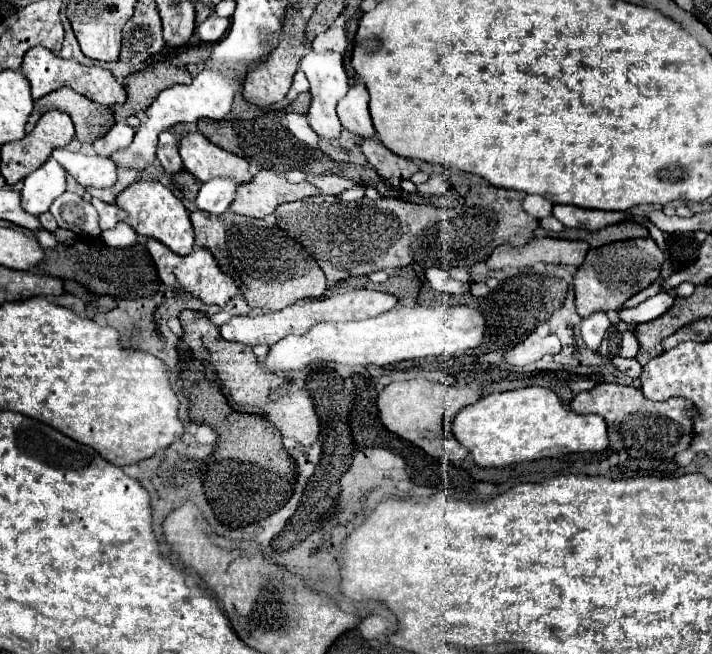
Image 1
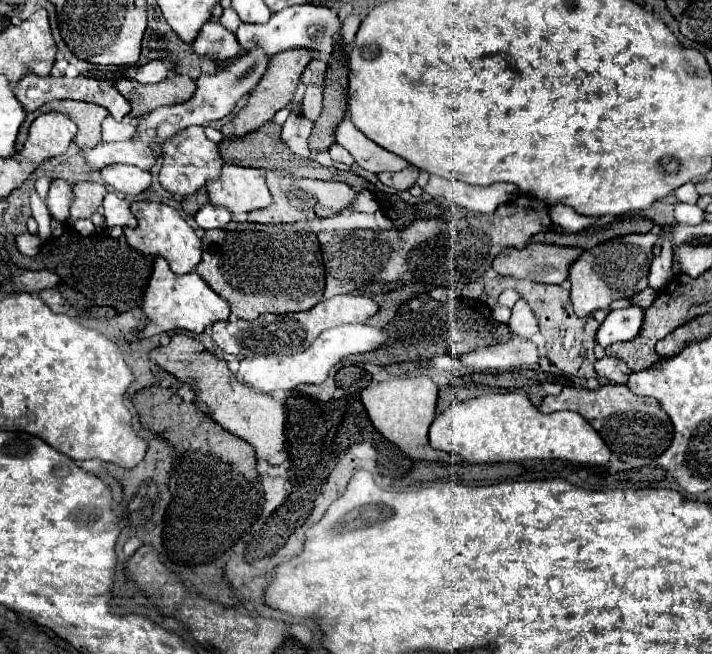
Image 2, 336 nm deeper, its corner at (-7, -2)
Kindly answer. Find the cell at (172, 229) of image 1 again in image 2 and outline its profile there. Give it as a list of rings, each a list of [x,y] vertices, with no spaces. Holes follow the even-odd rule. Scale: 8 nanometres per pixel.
[[[131,202],[131,212],[135,214],[139,226],[135,230],[125,228],[125,238],[131,248],[143,252],[143,254],[153,254],[153,256],[163,256],[171,270],[175,274],[187,274],[191,272],[199,260],[201,260],[201,238],[195,234],[195,230],[185,222],[185,218],[171,206],[159,204],[159,202]]]

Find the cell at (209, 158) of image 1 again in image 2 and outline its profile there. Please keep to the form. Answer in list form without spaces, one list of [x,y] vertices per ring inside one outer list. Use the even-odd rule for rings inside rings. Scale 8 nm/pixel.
[[[225,164],[221,176],[207,182],[207,192],[213,206],[227,206],[233,214],[253,212],[271,204],[271,194],[259,168]]]

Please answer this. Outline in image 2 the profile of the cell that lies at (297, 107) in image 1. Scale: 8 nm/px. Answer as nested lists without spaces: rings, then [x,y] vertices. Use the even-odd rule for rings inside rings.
[[[267,122],[263,124],[259,130],[245,134],[241,138],[225,138],[219,142],[219,154],[227,164],[239,164],[243,167],[260,168],[263,170],[278,169],[291,172],[295,176],[305,176],[305,178],[319,178],[319,180],[341,180],[349,186],[365,186],[365,188],[373,188],[367,180],[363,180],[361,176],[357,176],[355,172],[341,172],[337,168],[325,168],[321,164],[317,164],[315,160],[309,158],[301,158],[295,156],[289,146],[281,140],[281,126],[275,122]]]

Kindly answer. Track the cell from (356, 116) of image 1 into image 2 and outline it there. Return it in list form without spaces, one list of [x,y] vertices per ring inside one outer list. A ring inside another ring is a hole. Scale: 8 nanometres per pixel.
[[[349,116],[343,118],[343,122],[337,126],[337,136],[335,140],[345,146],[349,150],[349,154],[355,158],[355,162],[373,172],[373,174],[379,174],[379,172],[399,172],[399,170],[405,170],[409,168],[411,164],[403,158],[399,158],[397,154],[381,148],[379,144],[375,144],[373,140],[369,140],[361,130],[357,130],[351,122]]]

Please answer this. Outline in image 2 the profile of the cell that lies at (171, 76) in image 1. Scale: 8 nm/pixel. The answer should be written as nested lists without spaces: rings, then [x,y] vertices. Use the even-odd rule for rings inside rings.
[[[173,74],[155,84],[141,84],[129,78],[123,78],[115,84],[115,88],[129,100],[131,104],[131,118],[149,114],[151,110],[165,106],[165,104],[179,104],[189,100],[195,94],[195,82],[189,76]]]

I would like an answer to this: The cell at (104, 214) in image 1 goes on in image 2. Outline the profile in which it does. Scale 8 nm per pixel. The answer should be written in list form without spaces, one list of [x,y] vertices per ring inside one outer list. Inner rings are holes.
[[[109,192],[103,200],[103,216],[109,224],[109,228],[113,226],[125,226],[125,228],[135,228],[137,220],[129,210],[129,202],[121,196],[117,196],[115,192]]]

